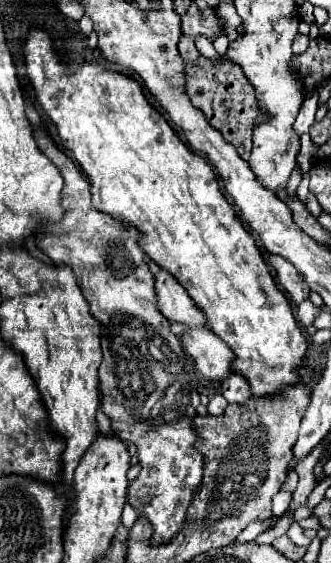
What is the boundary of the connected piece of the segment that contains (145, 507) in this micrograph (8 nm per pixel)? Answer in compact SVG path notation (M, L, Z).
M35 132L35 138L41 152L59 168L61 176L65 178L63 206L67 208L67 216L65 222L59 226L59 232L51 228L47 236L37 236L37 246L43 250L43 254L47 254L53 260L53 264L71 266L77 284L91 306L91 314L101 326L101 344L103 344L103 362L99 368L101 392L103 392L101 410L111 418L115 436L121 438L123 442L131 440L137 446L137 458L141 464L141 474L131 482L127 500L137 510L137 514L143 514L151 522L153 526L151 544L153 546L169 544L175 538L175 534L185 526L187 508L191 504L195 490L201 486L203 480L205 462L203 456L195 450L199 432L193 428L191 422L197 416L197 406L199 406L199 392L195 382L197 376L193 372L195 364L183 352L183 348L155 348L153 344L155 336L167 338L173 332L171 332L171 322L161 316L157 306L155 276L147 266L147 254L139 246L143 234L139 234L133 226L123 226L119 218L99 212L91 204L91 182L77 168L77 164L55 146L55 142L49 138L47 132Z

